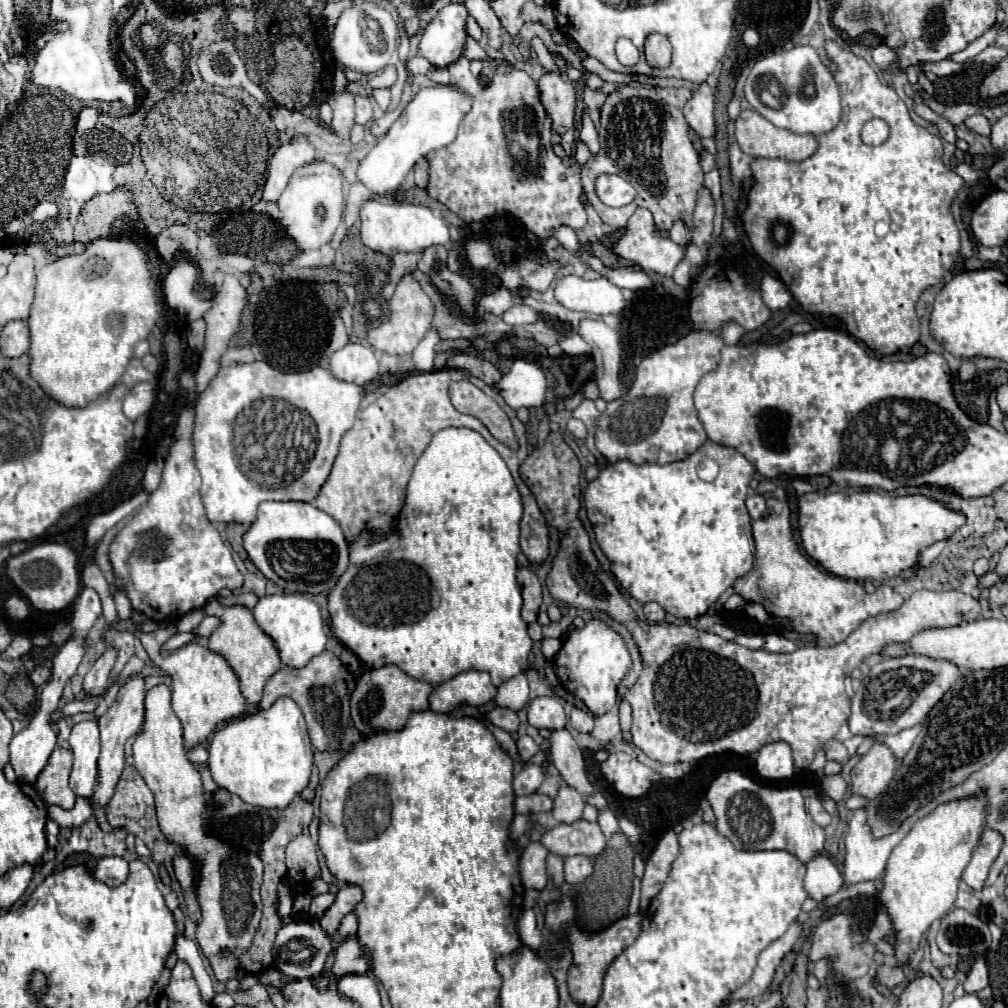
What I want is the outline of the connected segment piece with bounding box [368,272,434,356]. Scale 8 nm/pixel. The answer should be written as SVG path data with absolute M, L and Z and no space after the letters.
M406 272L402 276L402 280L398 282L396 292L390 300L390 316L386 320L382 320L380 326L368 330L368 342L376 350L392 354L392 356L412 354L412 350L418 346L418 342L428 332L428 326L432 322L432 314L434 314L434 306L428 300L428 296L424 294L424 290L420 288L420 282L412 276L412 272Z

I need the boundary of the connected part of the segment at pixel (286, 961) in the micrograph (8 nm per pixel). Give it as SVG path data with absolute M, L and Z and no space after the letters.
M350 912L348 916L344 916L344 920L340 922L340 928L334 934L328 934L320 928L320 922L314 918L304 918L304 920L290 920L288 924L284 924L274 940L272 946L272 954L274 954L274 966L292 978L312 978L318 976L324 970L324 964L330 956L330 952L334 952L340 942L344 942L348 936L356 936L356 928L358 928L358 920L356 914Z

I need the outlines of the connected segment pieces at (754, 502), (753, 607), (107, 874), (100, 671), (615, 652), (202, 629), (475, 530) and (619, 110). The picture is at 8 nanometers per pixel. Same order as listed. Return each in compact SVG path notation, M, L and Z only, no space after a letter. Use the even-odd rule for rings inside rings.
M760 494L748 496L748 498L746 498L746 508L748 508L752 520L760 518L760 516L766 512L766 500L764 500L764 496L760 496Z
M746 604L746 608L744 608L744 612L750 616L750 618L754 618L754 620L758 620L760 624L764 624L766 620L770 620L770 614L766 612L766 608L762 606L762 604Z
M100 858L90 870L92 876L108 886L120 886L128 878L128 862L124 858Z
M106 646L104 654L92 664L90 672L84 678L84 692L88 696L102 696L106 692L114 660L116 660L116 650L112 646Z
M598 620L586 622L582 630L572 630L562 650L556 654L556 668L562 684L578 696L592 714L602 716L618 704L618 682L630 670L630 654L624 640Z
M204 616L204 620L198 624L198 628L194 628L194 634L198 634L198 636L210 636L218 626L220 626L220 618L216 618L216 616Z
M444 428L434 434L430 446L418 458L408 490L406 490L406 504L396 520L398 534L390 534L384 540L374 540L370 532L364 532L356 542L350 544L350 564L344 576L338 580L334 590L330 592L330 626L334 636L350 648L368 668L382 668L384 664L396 664L408 676L416 680L424 680L428 684L440 684L464 670L482 670L488 672L494 686L504 684L508 678L528 672L528 656L532 650L532 640L526 632L526 622L520 618L522 610L522 596L520 586L516 582L516 556L520 552L518 536L520 536L520 518L522 518L522 500L514 478L500 458L500 454L482 438L480 432L470 428Z
M632 84L614 90L602 106L600 126L600 152L582 166L582 186L590 204L598 210L600 218L610 226L624 226L634 206L644 206L652 212L658 230L670 230L676 220L682 220L690 230L692 212L696 204L696 190L702 184L704 172L700 156L694 150L688 124L682 108L690 98L688 88L634 88ZM670 114L670 118L666 118ZM600 174L618 174L628 180L638 196L634 204L624 208L608 208L594 192L594 182Z

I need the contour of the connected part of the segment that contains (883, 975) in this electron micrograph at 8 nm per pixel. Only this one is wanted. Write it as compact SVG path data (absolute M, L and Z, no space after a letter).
M880 966L876 970L876 980L886 988L896 988L906 980L906 972L902 966Z

